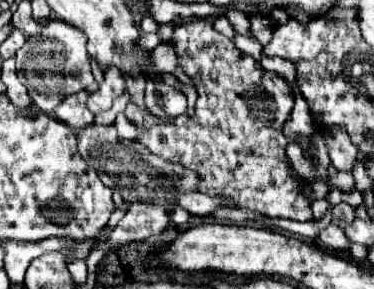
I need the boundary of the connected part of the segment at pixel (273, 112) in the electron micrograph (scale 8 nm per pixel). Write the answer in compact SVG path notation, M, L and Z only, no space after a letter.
M195 19L176 26L172 34L172 46L178 56L178 68L194 80L194 88L198 92L194 112L178 118L156 118L130 102L124 114L138 128L136 142L140 142L144 148L164 158L166 162L180 164L186 170L198 174L198 190L208 196L230 198L230 208L248 208L272 218L278 216L300 222L314 220L310 210L312 202L302 194L302 188L308 184L308 180L288 164L286 146L290 144L290 138L286 138L282 132L294 108L292 88L284 82L278 82L278 76L274 76L274 92L266 92L270 94L270 98L262 96L262 92L248 92L262 84L256 60L238 50L232 40L212 28L210 19Z

